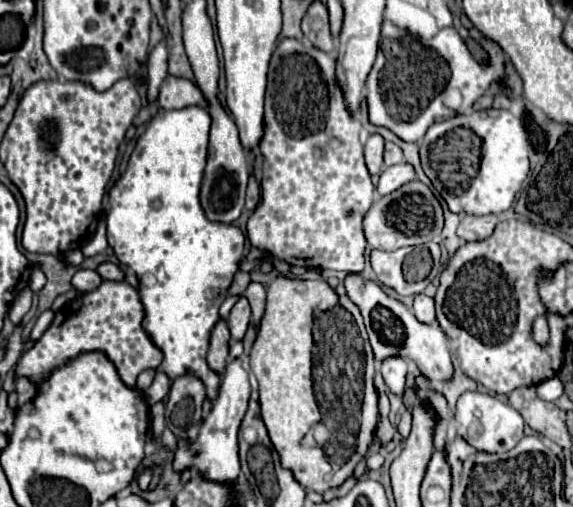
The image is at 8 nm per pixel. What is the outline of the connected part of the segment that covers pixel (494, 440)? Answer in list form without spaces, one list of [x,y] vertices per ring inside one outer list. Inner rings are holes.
[[[464,393],[458,399],[456,405],[456,419],[460,423],[458,427],[458,435],[464,437],[468,443],[472,443],[472,447],[476,447],[478,451],[486,451],[486,453],[504,453],[510,451],[512,447],[518,445],[518,441],[524,437],[524,419],[522,415],[508,403],[498,401],[492,395],[484,395],[484,393]],[[474,409],[480,411],[480,419],[474,419]]]

